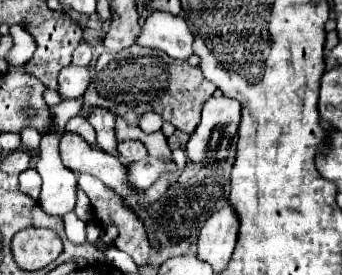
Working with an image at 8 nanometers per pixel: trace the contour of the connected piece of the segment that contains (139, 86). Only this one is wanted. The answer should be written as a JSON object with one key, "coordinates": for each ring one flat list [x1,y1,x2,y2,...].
{"coordinates":[[130,45,118,53,102,53,94,65,92,79,96,85,90,81,84,93,84,117,88,115,88,107,108,107,122,115,130,125,136,125,138,115,144,111,156,111,164,121,170,121,176,129,188,135,196,129,196,109,202,109,216,91,216,87,204,79,200,67,140,45]]}

